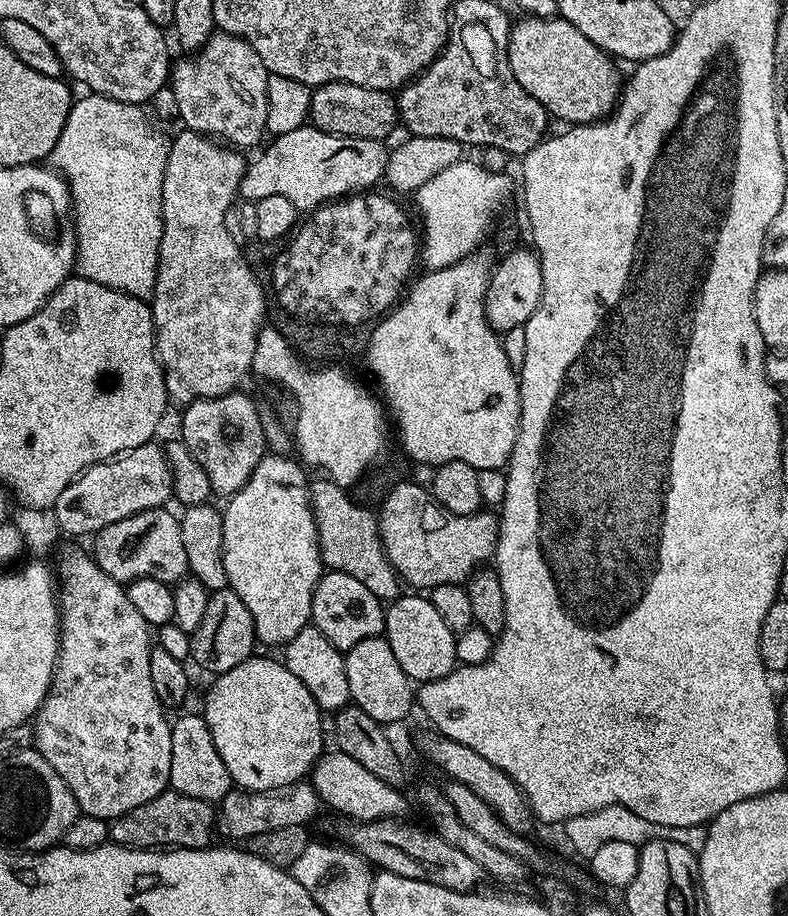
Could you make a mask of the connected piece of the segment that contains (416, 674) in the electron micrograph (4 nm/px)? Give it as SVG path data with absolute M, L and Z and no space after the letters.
M401 594L387 605L384 613L384 639L390 642L398 666L413 682L437 680L457 667L456 638L457 633L446 626L446 621L438 610L434 610L431 599L424 594Z

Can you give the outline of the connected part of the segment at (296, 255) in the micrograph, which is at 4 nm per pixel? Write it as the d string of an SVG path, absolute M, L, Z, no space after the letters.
M352 194L321 204L277 254L272 264L272 288L289 317L329 326L352 326L348 324L364 324L383 317L401 299L409 283L408 275L418 264L418 232L412 229L407 214L391 200L391 195L368 195L372 194Z

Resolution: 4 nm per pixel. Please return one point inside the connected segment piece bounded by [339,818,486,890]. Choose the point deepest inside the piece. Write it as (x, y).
(389, 845)

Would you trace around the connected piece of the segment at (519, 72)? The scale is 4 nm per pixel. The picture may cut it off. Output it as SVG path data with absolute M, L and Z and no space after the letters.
M520 18L512 25L512 32L508 35L508 61L510 62L510 70L514 74L514 78L518 78L518 86L522 86L522 90L526 90L526 94L530 94L534 98L538 98L538 102L542 102L542 106L546 109L549 117L565 120L565 125L575 126L578 124L595 124L597 120L605 119L615 109L622 91L622 76L616 73L617 65L614 63L613 57L607 52L602 51L598 46L594 46L594 42L590 42L590 38L586 38L586 34L582 34L582 30L578 30L570 22L559 18L551 20L538 20L535 18Z

